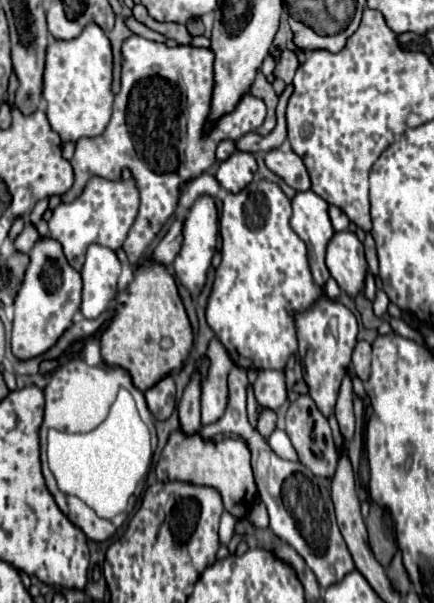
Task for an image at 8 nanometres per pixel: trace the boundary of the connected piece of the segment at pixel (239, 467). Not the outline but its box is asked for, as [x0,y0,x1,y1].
[156,431,256,519]

